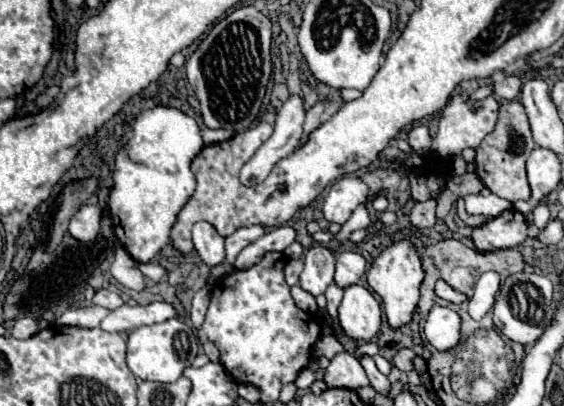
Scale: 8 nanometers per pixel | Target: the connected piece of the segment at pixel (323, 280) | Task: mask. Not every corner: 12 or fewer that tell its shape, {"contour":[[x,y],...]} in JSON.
{"contour":[[312,246],[304,254],[300,286],[324,294],[334,280],[336,252]]}

